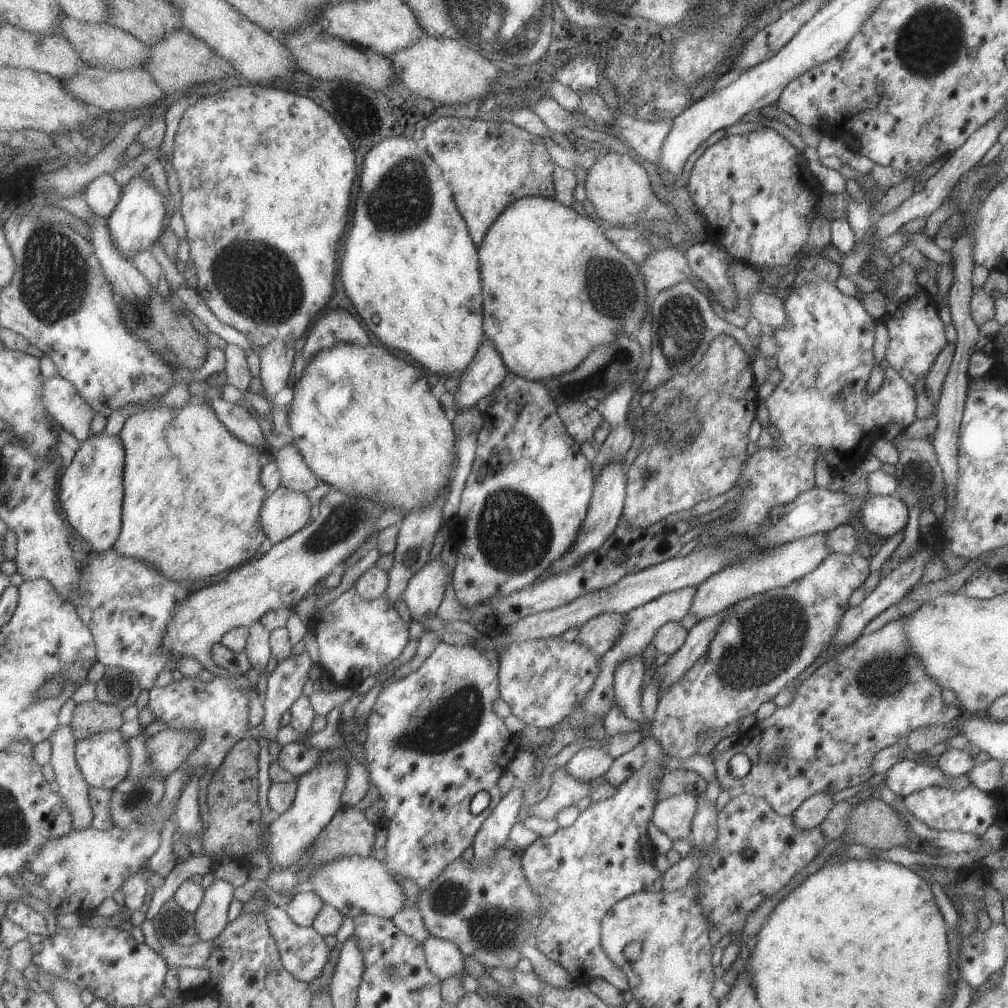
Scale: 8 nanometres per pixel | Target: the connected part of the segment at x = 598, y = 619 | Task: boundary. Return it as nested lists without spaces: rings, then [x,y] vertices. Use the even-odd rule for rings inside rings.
[[[603,613],[589,619],[577,631],[575,642],[586,646],[596,657],[600,657],[621,634],[623,615]]]

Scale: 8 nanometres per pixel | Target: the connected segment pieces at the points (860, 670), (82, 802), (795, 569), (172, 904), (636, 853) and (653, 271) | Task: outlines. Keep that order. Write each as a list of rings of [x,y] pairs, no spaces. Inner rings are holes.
[[[904,618],[889,621],[870,634],[859,635],[849,646],[837,651],[802,680],[787,706],[776,708],[767,719],[755,721],[727,751],[715,754],[712,762],[716,780],[721,789],[727,790],[730,798],[743,793],[764,798],[778,815],[789,817],[812,794],[835,794],[867,782],[873,775],[870,758],[878,750],[903,742],[917,727],[953,725],[959,715],[959,706],[943,702],[941,689],[912,653],[906,639]],[[776,751],[782,751],[785,759],[772,757]],[[734,754],[745,754],[750,760],[748,773],[740,779],[729,774],[727,762]]]
[[[70,725],[58,726],[57,730],[51,735],[49,739],[51,742],[51,759],[49,763],[55,770],[55,780],[60,784],[58,792],[60,796],[65,799],[69,812],[72,814],[73,831],[84,831],[92,827],[94,821],[94,812],[92,802],[90,799],[90,784],[87,782],[83,771],[78,763],[76,755],[76,742],[74,730]]]
[[[815,533],[811,536],[776,546],[755,561],[739,562],[739,564],[731,567],[723,567],[720,571],[709,575],[703,582],[694,587],[695,592],[693,593],[688,613],[696,616],[698,621],[702,621],[707,617],[720,613],[723,609],[731,607],[741,599],[746,599],[775,587],[785,586],[817,568],[829,553],[826,534]]]
[[[176,897],[168,899],[165,906],[151,920],[162,946],[193,946],[200,941],[196,929],[196,914],[187,912]]]
[[[645,760],[645,762],[639,766],[639,768],[628,778],[623,785],[618,786],[617,792],[612,797],[608,799],[601,799],[598,802],[591,802],[589,807],[583,812],[579,813],[575,821],[571,826],[566,828],[558,828],[551,836],[548,837],[537,837],[527,848],[524,848],[524,851],[521,855],[522,866],[524,869],[524,874],[531,884],[532,889],[540,896],[540,901],[544,906],[544,914],[542,915],[542,920],[540,921],[539,928],[535,934],[533,934],[533,942],[535,947],[543,956],[546,956],[549,960],[555,962],[565,970],[576,985],[587,984],[591,979],[603,979],[609,984],[612,984],[615,988],[618,988],[622,993],[626,990],[630,990],[626,976],[623,974],[620,968],[617,968],[613,962],[609,960],[603,954],[603,949],[600,945],[600,920],[601,917],[605,914],[605,911],[617,901],[620,901],[626,896],[635,894],[635,893],[656,893],[662,890],[662,874],[653,868],[654,860],[656,857],[655,847],[651,844],[649,840],[649,835],[647,835],[647,824],[652,818],[652,812],[654,805],[652,800],[658,800],[661,798],[661,791],[656,790],[656,784],[662,776],[662,771],[665,771],[665,768],[658,766],[658,763]]]
[[[679,246],[655,250],[655,253],[648,256],[643,265],[637,266],[643,275],[648,298],[653,298],[655,293],[674,284],[691,281],[689,276],[692,276],[694,280],[698,279],[692,274]]]

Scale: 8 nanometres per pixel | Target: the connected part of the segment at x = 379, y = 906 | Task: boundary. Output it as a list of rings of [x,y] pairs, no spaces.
[[[351,855],[322,865],[307,882],[306,890],[316,892],[327,905],[337,907],[345,916],[379,915],[384,919],[395,918],[407,906],[407,896],[397,880],[387,870],[386,864],[376,858]]]

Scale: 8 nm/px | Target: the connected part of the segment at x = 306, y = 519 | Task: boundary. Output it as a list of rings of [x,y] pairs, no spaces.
[[[281,486],[265,499],[261,522],[269,540],[280,543],[311,522],[309,498],[305,493]]]

